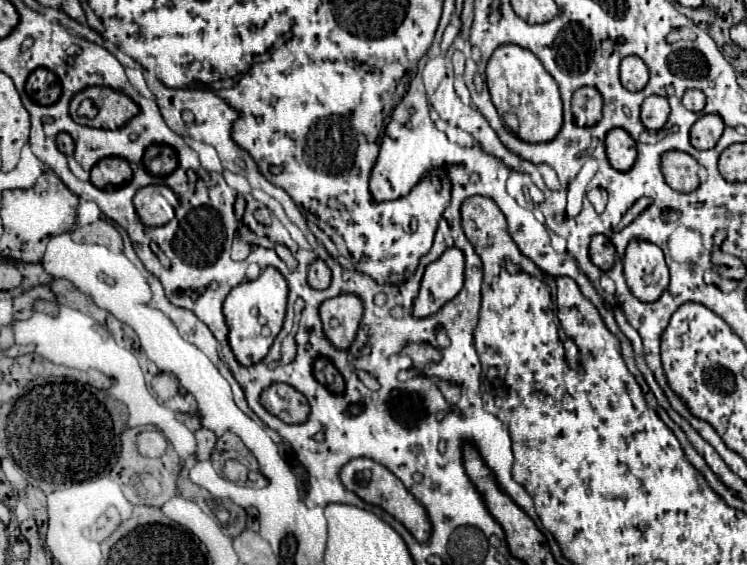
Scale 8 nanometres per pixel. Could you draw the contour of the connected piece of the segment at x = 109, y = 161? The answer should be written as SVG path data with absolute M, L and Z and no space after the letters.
M106 157L100 159L92 171L90 171L90 181L104 191L114 191L124 187L132 179L132 169L130 165L120 159L120 157Z

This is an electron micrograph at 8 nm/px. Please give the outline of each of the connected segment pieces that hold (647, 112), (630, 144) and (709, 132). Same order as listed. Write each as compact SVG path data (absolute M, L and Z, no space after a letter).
M652 95L652 97L644 99L640 119L642 119L646 129L658 131L668 121L668 115L670 115L670 105L668 105L668 101L664 97Z
M612 129L606 135L606 155L616 171L628 171L636 161L636 141L624 129Z
M702 115L690 129L690 143L696 149L712 149L724 131L724 123L718 115Z

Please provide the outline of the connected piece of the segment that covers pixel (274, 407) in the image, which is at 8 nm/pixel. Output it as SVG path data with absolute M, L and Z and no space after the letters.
M276 383L264 389L262 405L268 413L276 415L284 423L304 423L310 415L308 399L304 399L300 391L284 383Z

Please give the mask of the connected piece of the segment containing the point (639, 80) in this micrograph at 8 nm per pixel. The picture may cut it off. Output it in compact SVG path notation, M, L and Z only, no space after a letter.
M636 55L626 57L620 63L620 81L628 91L642 91L648 83L648 67Z

